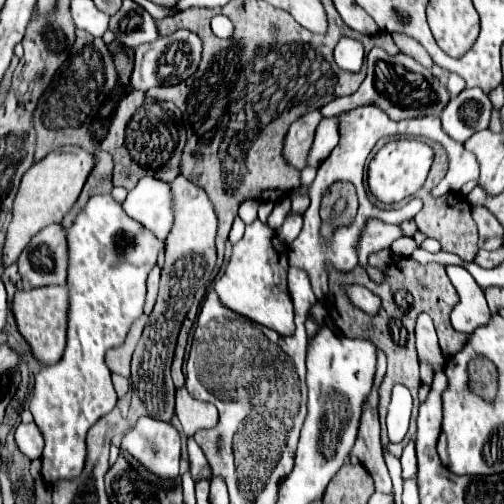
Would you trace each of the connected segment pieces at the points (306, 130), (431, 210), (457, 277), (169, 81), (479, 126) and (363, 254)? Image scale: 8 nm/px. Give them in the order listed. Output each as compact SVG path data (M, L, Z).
M310 111L290 125L290 129L284 137L284 151L282 151L288 165L299 170L307 166L308 149L312 145L314 131L316 131L316 125L320 119L322 119L322 115L318 111Z
M428 197L424 199L424 209L416 215L416 225L422 233L426 233L432 239L438 239L442 243L442 251L452 251L466 261L472 261L472 257L478 251L478 227L470 215L470 205L460 197Z
M446 265L446 275L460 295L460 303L452 311L454 329L472 333L476 327L486 325L490 321L490 309L484 291L478 287L474 277L458 265Z
M178 29L172 35L160 37L154 43L144 43L134 49L134 71L130 83L138 91L148 91L150 87L178 85L198 69L200 59L202 59L200 37L188 29Z
M464 89L444 107L440 121L444 131L458 143L464 143L476 131L482 131L490 123L492 103L480 89Z
M368 219L366 227L362 229L360 241L358 241L358 265L368 267L368 257L372 253L378 253L382 249L388 249L396 239L404 237L400 225L392 225L380 221L380 219Z

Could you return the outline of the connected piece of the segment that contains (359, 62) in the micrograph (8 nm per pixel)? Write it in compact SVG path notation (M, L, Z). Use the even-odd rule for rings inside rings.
M343 37L336 45L333 56L340 69L350 71L350 73L358 73L365 60L365 51L361 42Z

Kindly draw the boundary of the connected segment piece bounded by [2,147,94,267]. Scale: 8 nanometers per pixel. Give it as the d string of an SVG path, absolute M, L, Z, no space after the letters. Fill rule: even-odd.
M62 147L58 151L52 151L46 155L42 161L34 163L20 181L16 199L14 199L14 209L12 209L12 223L8 225L6 231L6 243L2 249L2 259L4 267L16 263L24 247L30 243L30 239L42 231L44 227L52 223L60 223L62 217L70 211L70 207L76 203L86 177L90 175L94 167L94 155L80 149L80 147Z

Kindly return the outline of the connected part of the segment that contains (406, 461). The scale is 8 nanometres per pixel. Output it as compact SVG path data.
M414 439L406 445L402 457L402 479L410 479L416 475L416 451L414 451Z

